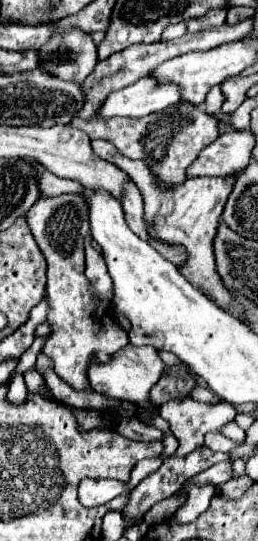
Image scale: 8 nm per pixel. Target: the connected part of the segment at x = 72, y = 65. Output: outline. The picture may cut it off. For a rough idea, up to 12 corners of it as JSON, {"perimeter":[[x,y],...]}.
{"perimeter":[[54,33],[42,71],[82,83],[98,61],[90,33]]}

